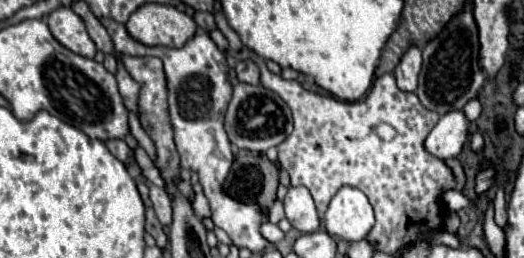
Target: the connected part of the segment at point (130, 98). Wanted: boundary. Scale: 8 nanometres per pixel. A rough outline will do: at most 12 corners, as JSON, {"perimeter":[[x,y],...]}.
{"perimeter":[[119,64],[115,78],[125,108],[135,110],[139,84]]}

